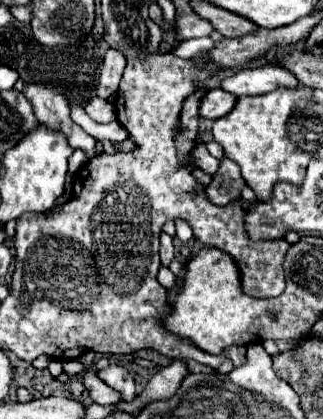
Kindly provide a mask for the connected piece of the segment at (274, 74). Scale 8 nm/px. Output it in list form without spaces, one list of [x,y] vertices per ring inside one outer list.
[[[261,65],[247,67],[237,71],[235,75],[223,79],[221,89],[241,97],[241,95],[265,95],[279,87],[295,89],[299,87],[299,79],[285,69],[283,65]]]

